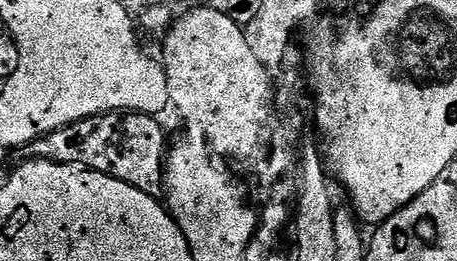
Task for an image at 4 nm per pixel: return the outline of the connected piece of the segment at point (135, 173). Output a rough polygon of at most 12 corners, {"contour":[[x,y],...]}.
{"contour":[[94,114],[35,140],[46,159],[84,157],[119,181],[163,191],[165,135],[154,116]]}

